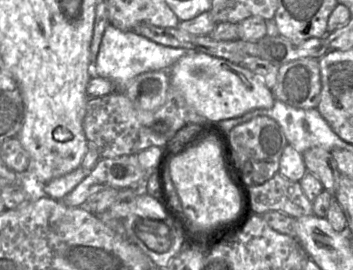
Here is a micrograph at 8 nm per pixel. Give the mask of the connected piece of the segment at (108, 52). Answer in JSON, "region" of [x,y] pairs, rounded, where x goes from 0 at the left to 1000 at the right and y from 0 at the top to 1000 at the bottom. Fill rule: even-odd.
{"region":[[[306,85],[266,233],[266,278],[312,296],[326,315],[329,337],[354,341],[360,319],[391,278],[422,263],[476,259],[535,193],[558,189],[465,170],[380,115],[343,115]]]}

